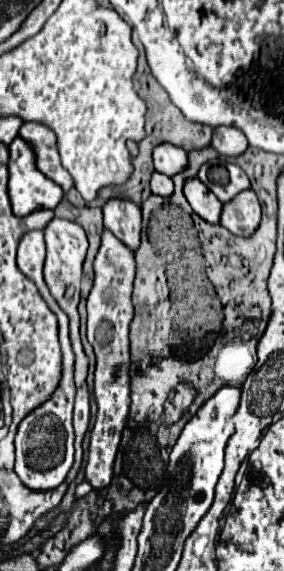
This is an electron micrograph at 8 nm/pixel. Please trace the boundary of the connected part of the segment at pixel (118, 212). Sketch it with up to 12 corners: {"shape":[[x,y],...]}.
{"shape":[[109,198],[105,228],[131,250],[141,238],[141,208]]}

